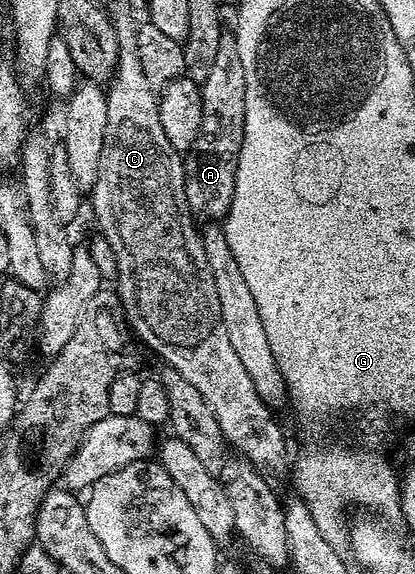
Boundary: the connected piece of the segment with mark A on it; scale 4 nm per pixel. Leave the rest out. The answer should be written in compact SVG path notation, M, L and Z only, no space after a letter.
M223 33L212 68L200 85L202 123L194 141L193 152L187 153L184 158L186 199L190 213L199 219L222 220L230 210L236 190L238 153L244 140L244 64L240 60L233 33Z

